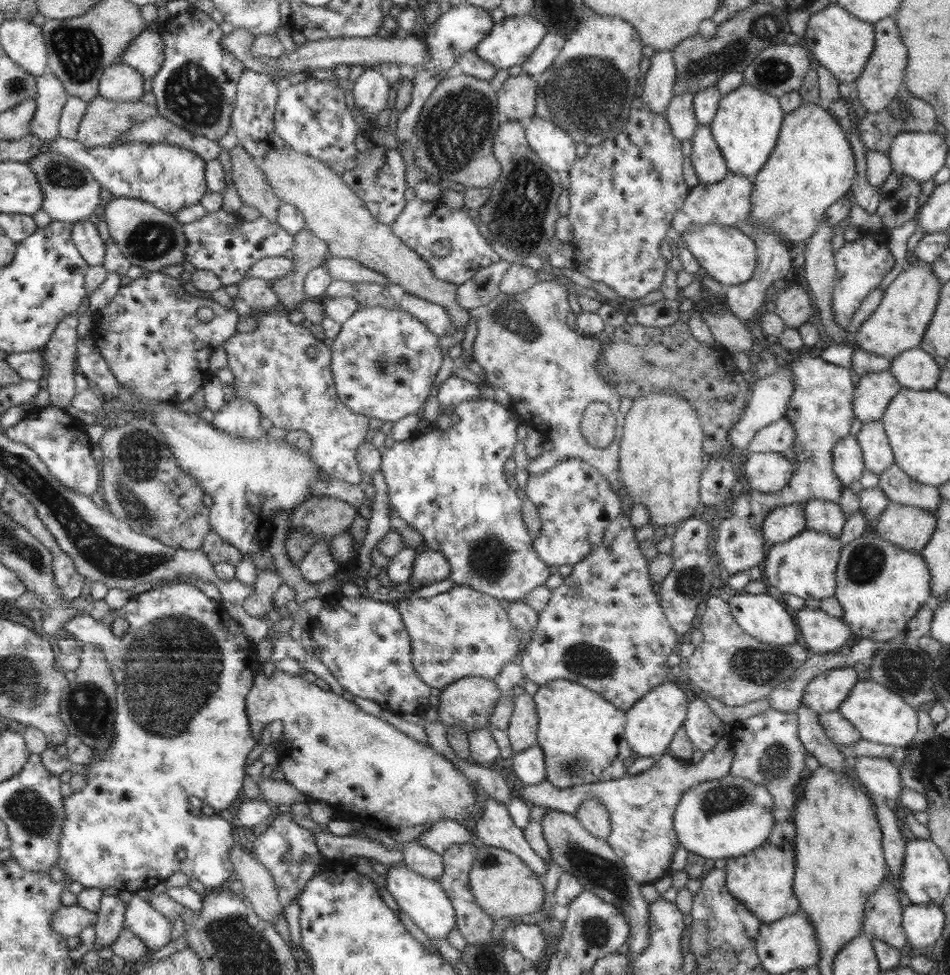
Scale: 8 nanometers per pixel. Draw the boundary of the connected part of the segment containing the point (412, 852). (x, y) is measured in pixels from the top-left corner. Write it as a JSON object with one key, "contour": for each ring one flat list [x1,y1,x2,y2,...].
{"contour":[[415,840,407,844,404,855,406,856,404,864,408,866,409,870,424,878,439,880,444,873,442,855,425,846,419,846,419,842,415,842]]}

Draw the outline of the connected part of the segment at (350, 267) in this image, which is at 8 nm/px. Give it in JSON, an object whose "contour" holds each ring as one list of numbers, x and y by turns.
{"contour":[[332,256,330,260,325,260,324,265,326,265,328,273,336,280,372,282,372,284,378,284,383,288,388,288,388,286,390,286,390,281,388,281,388,278,386,278,384,273,372,270,372,267,368,268,353,258]]}

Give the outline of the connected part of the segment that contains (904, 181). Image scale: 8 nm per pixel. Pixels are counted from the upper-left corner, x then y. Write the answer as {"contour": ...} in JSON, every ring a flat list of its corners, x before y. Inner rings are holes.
{"contour":[[893,172,880,189,880,204,876,213,882,217,882,226,890,230,901,227,915,218,916,209,920,208,918,196,922,194,921,182,906,174]]}

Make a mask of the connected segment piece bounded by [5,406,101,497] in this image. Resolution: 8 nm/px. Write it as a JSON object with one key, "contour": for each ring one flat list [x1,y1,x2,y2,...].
{"contour":[[36,406,27,411,24,418,10,426,5,433,10,439,24,443,38,453,44,465,48,465,48,470,60,484,90,497,94,492,100,491,101,471,99,464,92,458,92,444,88,442,88,435,84,432,83,426,82,422,75,420,62,407]]}

